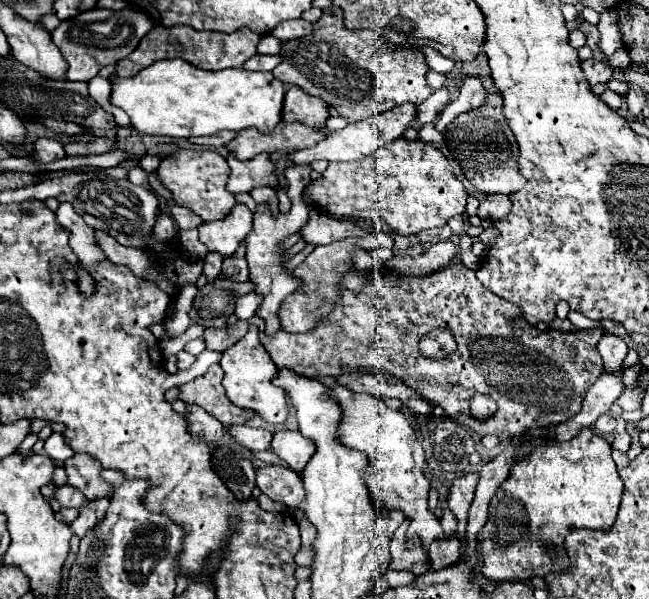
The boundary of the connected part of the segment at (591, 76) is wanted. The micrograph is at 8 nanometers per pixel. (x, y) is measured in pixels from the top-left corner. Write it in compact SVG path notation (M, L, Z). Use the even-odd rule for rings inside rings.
M589 59L589 61L583 61L583 73L585 73L585 79L589 85L597 85L597 83L609 83L613 79L613 67L611 67L611 61L595 61L595 59Z

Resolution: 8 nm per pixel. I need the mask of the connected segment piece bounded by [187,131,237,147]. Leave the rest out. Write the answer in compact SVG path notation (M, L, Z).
M219 131L219 133L209 135L209 137L189 137L187 141L189 141L189 143L193 143L193 145L205 145L205 147L213 145L213 147L219 147L219 145L229 143L229 141L231 141L231 137L235 137L235 135L237 135L235 131Z

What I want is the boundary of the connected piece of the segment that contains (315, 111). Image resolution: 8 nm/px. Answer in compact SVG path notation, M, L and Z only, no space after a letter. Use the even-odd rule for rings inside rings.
M293 85L285 95L283 119L297 121L313 129L325 129L329 119L329 109L319 97L311 97Z

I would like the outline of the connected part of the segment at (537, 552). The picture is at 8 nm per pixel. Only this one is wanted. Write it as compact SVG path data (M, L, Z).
M585 429L583 433L579 433L575 439L567 441L567 443L547 443L543 445L537 445L535 453L531 453L527 459L523 459L521 463L517 463L513 469L511 469L511 477L501 485L499 489L499 497L493 497L491 499L491 505L489 505L489 519L487 519L487 525L479 531L479 555L483 559L481 563L481 575L491 579L491 581L529 581L533 577L547 577L549 573L565 573L569 567L571 567L571 561L567 557L567 551L565 551L565 535L573 529L593 529L593 531L607 531L611 529L611 525L615 523L615 517L617 517L617 511L619 511L619 503L621 503L621 497L623 497L623 481L619 479L619 473L615 469L615 463L611 459L611 447L609 443L599 437L597 433L593 433L593 429Z

